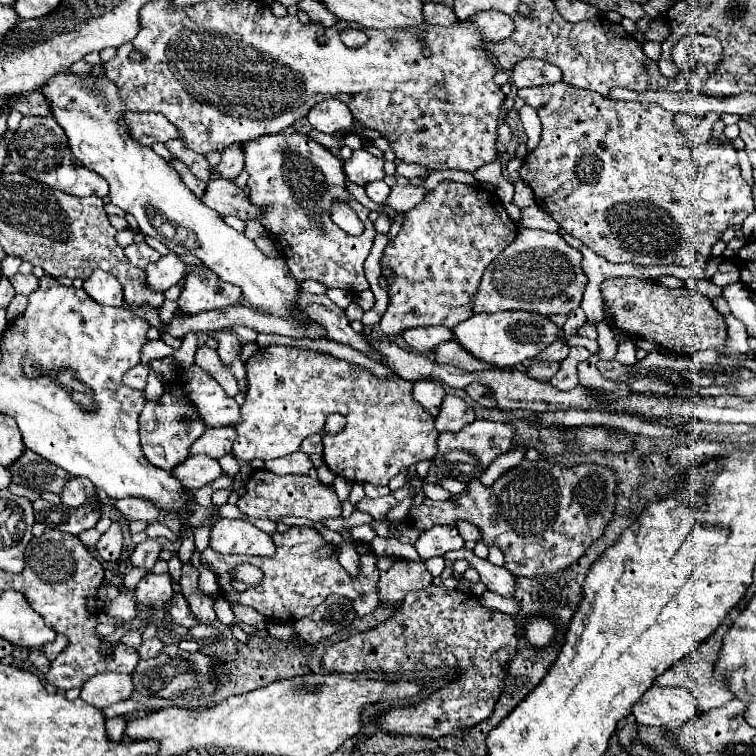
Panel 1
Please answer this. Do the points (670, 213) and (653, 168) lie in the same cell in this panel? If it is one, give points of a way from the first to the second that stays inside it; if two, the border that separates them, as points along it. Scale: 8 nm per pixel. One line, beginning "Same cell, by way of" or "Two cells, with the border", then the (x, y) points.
Same cell, by way of (665, 205)

